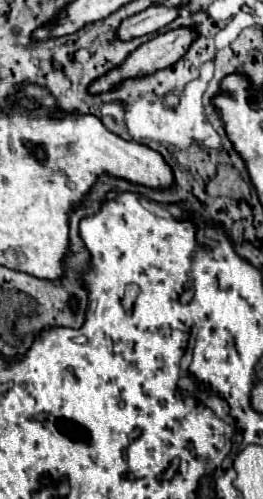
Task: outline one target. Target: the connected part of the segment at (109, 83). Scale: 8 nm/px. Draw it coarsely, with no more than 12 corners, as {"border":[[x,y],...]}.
{"border":[[179,27],[133,51],[121,67],[93,81],[103,93],[127,77],[177,63],[197,31]]}

